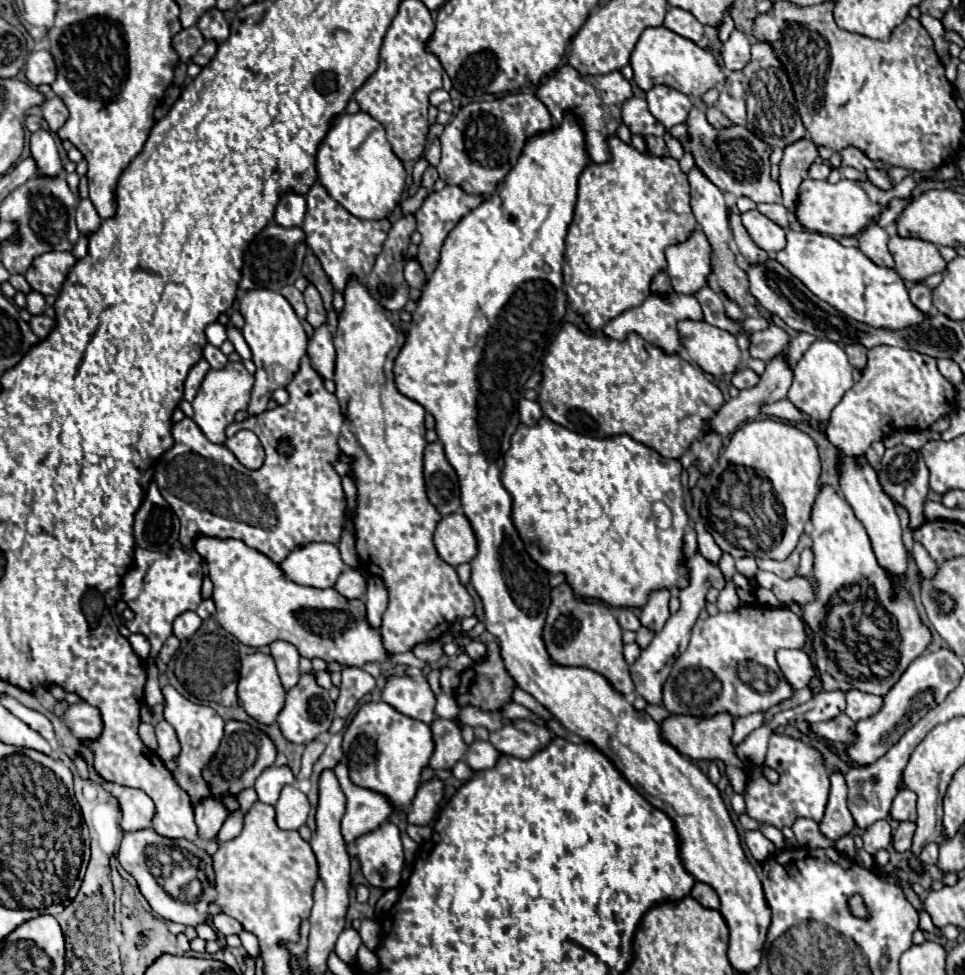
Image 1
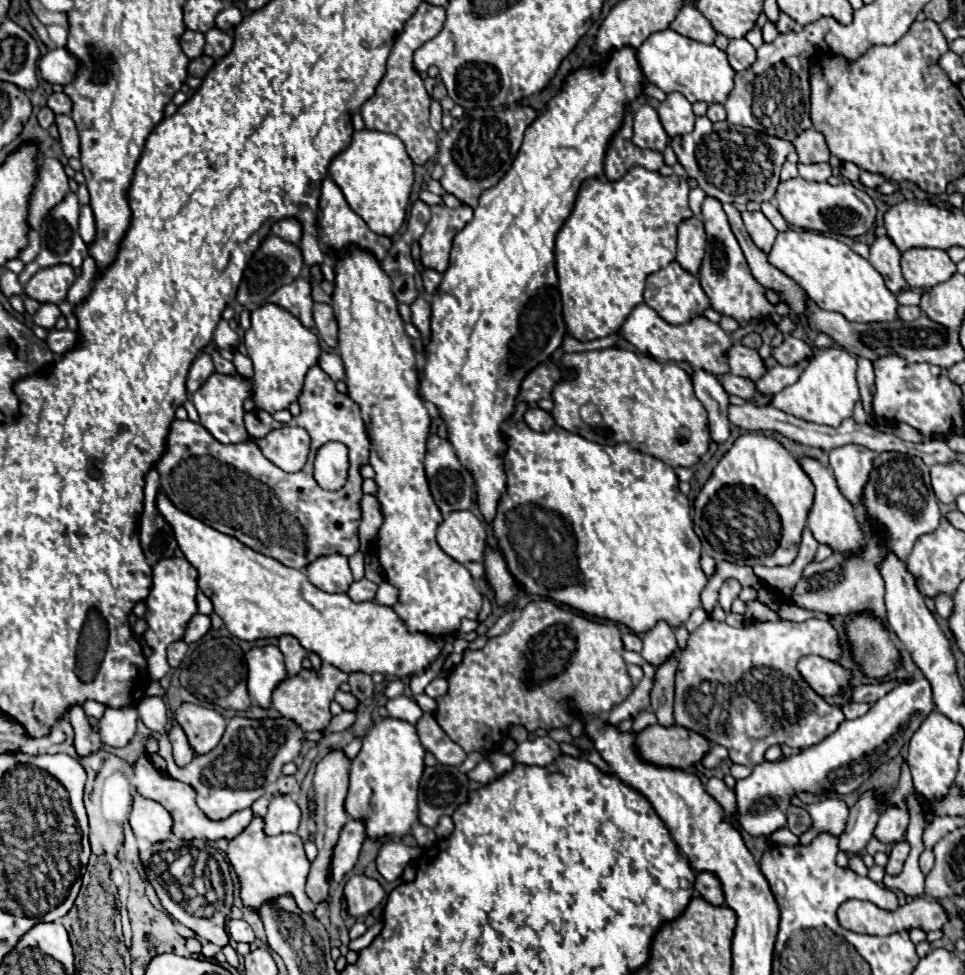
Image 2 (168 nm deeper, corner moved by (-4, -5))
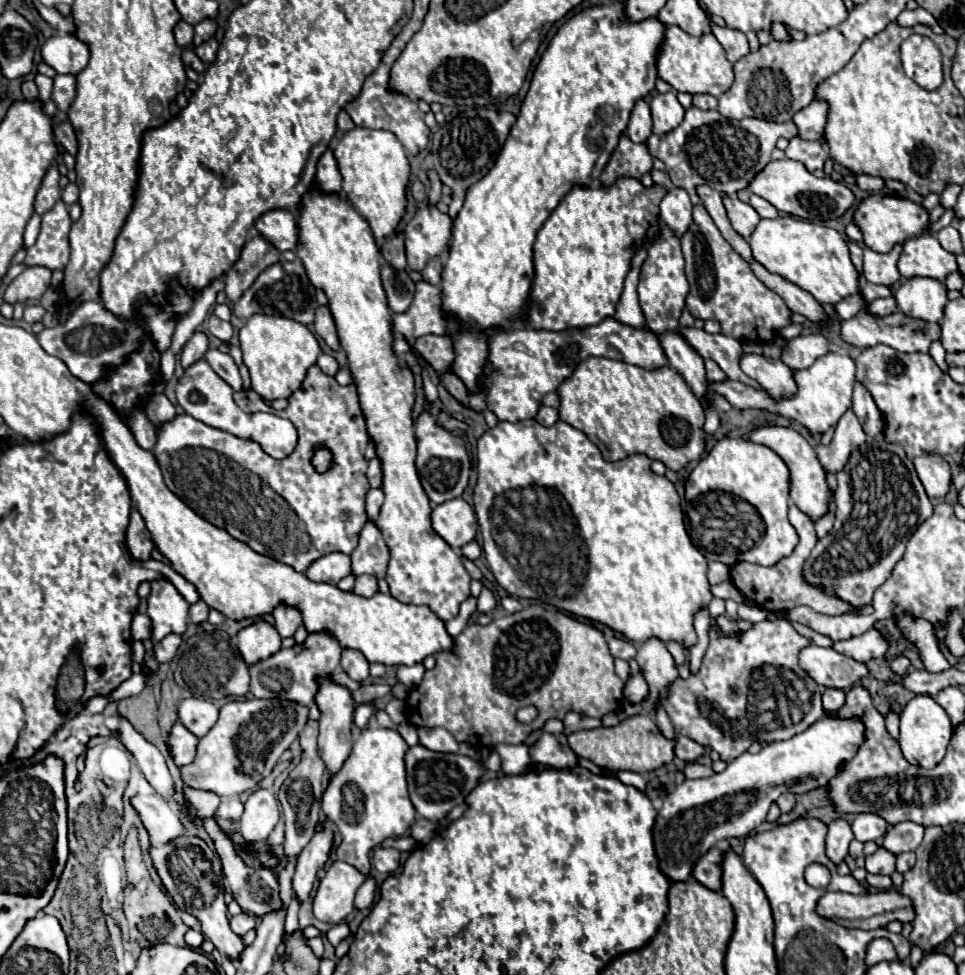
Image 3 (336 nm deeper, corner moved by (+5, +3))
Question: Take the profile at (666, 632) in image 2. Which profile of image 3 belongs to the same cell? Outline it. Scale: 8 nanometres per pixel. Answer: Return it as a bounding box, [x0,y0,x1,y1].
[637,638,677,712]

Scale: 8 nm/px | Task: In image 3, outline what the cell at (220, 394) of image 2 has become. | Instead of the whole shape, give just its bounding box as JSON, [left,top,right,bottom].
[175,360,297,458]

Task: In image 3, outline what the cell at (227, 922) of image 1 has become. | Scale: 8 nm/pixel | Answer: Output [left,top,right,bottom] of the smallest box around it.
[231,912,255,934]

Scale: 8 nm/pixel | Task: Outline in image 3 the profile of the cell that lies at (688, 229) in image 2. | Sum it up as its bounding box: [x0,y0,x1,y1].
[659,188,691,236]

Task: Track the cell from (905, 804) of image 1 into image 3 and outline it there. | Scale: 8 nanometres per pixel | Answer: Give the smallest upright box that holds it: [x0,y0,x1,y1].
[851,814,887,842]

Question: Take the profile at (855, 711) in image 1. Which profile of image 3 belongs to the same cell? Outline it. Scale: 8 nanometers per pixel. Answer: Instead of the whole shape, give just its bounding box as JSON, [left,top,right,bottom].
[823,688,845,712]

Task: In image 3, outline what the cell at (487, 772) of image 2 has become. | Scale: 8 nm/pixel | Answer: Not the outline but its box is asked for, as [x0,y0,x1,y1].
[503,744,535,774]

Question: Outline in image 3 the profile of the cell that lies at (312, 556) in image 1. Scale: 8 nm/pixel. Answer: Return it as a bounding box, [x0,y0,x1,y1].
[307,552,351,584]

